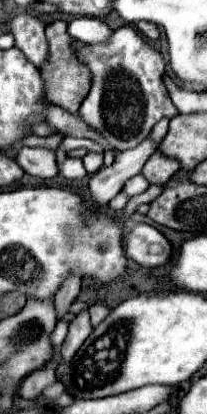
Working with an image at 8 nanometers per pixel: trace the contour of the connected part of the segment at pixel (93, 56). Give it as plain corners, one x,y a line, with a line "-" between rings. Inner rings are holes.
125,25
117,29
105,45
87,45
77,41
75,47
79,49
81,61
93,73
93,87
79,109
79,117
97,129
115,149
133,149
151,133
159,119
165,115
177,115
167,87
163,85
163,57
159,51
149,47
133,27

